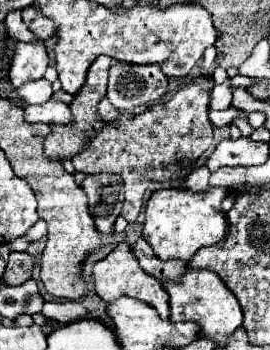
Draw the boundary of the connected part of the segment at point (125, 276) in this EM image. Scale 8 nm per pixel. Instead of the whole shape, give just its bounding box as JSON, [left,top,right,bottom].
[92,244,170,318]

